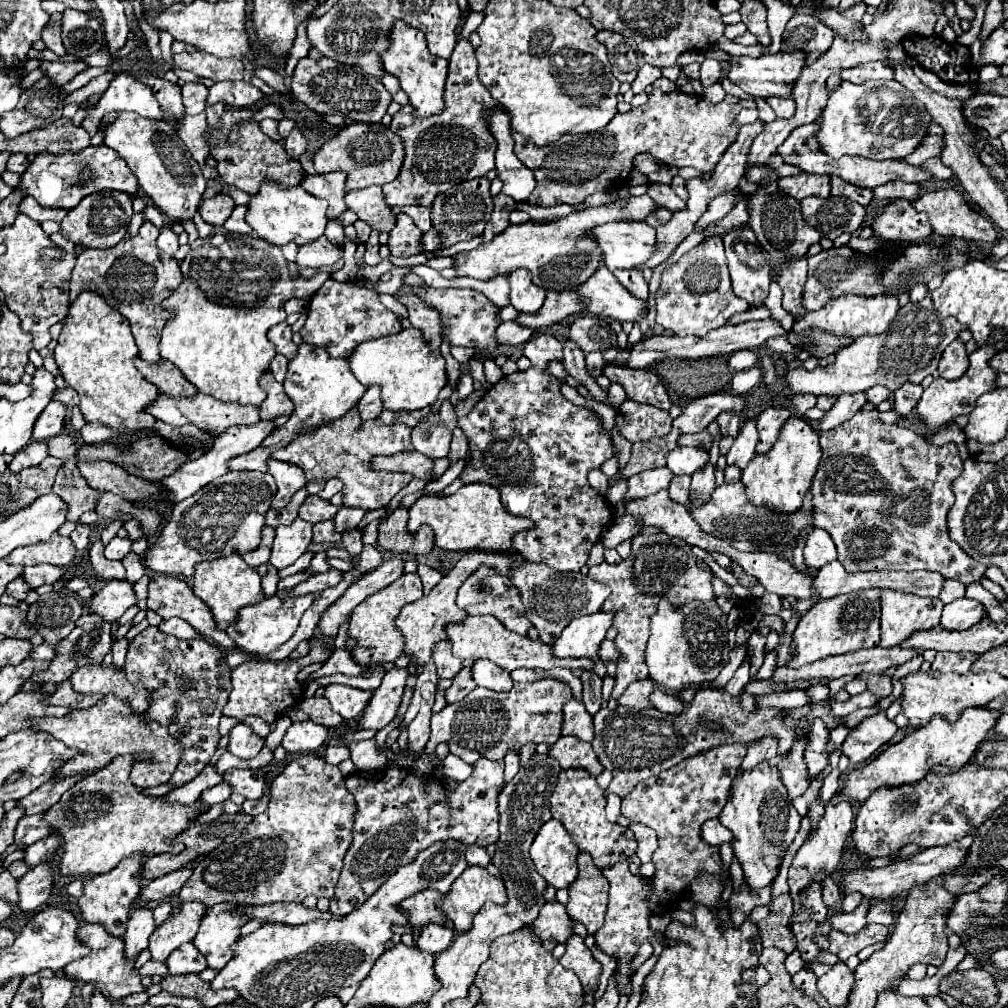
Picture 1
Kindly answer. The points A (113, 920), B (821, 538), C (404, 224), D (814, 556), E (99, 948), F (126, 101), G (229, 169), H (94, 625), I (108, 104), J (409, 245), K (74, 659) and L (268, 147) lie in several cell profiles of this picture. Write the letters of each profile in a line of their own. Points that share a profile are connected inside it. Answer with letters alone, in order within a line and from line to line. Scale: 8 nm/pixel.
A
B D
C J
E
F I
G L
H K

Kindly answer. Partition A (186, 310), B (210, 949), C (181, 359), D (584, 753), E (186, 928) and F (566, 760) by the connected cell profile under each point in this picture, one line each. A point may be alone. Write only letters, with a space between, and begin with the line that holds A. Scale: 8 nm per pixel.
A C
B
D F
E

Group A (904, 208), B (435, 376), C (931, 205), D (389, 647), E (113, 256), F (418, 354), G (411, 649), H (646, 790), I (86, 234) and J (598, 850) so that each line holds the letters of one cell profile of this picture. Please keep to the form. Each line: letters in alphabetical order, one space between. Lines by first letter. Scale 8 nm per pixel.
A
B F
C
D
E
G
H
I
J

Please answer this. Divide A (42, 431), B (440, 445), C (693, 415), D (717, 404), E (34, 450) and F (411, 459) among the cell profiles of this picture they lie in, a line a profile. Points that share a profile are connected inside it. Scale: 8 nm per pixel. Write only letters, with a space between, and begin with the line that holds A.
A
B
C D
E
F

